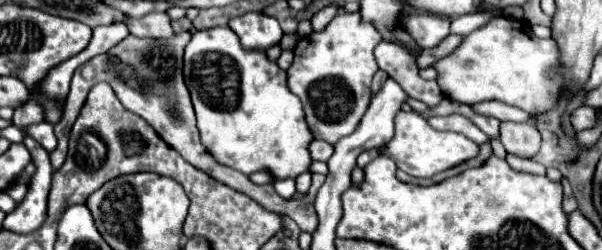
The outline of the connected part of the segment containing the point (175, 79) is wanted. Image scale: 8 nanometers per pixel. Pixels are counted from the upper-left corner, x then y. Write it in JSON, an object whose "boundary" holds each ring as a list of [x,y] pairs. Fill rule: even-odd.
{"boundary":[[[192,31],[174,35],[172,39],[168,39],[168,43],[156,43],[154,39],[136,39],[134,35],[130,35],[128,39],[124,39],[124,43],[116,45],[108,55],[96,57],[92,61],[88,61],[86,65],[78,67],[74,77],[72,77],[72,85],[70,85],[70,93],[66,97],[66,105],[64,105],[64,117],[60,123],[56,123],[56,137],[58,137],[58,147],[50,153],[50,163],[56,169],[62,167],[64,159],[66,159],[66,151],[68,151],[68,137],[70,137],[70,129],[86,101],[88,91],[100,83],[100,81],[108,81],[116,95],[120,97],[120,101],[124,103],[124,107],[136,115],[140,115],[142,119],[146,119],[154,131],[170,145],[174,147],[190,165],[198,167],[200,171],[208,173],[210,177],[214,177],[216,181],[232,187],[238,193],[248,195],[250,199],[254,199],[256,203],[260,203],[262,207],[268,207],[268,211],[272,213],[282,213],[292,217],[298,227],[306,233],[314,233],[318,227],[318,215],[314,209],[312,199],[316,197],[316,191],[320,189],[320,185],[324,183],[324,175],[312,175],[312,187],[308,191],[308,195],[304,199],[298,201],[288,201],[278,197],[278,193],[274,191],[274,185],[256,185],[248,179],[248,175],[226,167],[222,163],[218,163],[202,145],[198,129],[196,129],[196,115],[192,109],[192,101],[190,101],[190,93],[184,85],[184,77],[182,77],[182,55],[184,55],[184,47],[188,43],[188,39],[192,37]]]}

